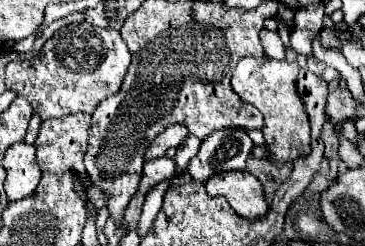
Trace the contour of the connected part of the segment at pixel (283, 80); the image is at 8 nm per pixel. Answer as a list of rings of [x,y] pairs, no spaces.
[[[243,58],[231,78],[233,90],[249,104],[253,104],[265,118],[263,136],[271,160],[275,162],[293,162],[301,154],[309,152],[309,118],[305,104],[297,92],[297,64],[285,64],[273,58]]]

